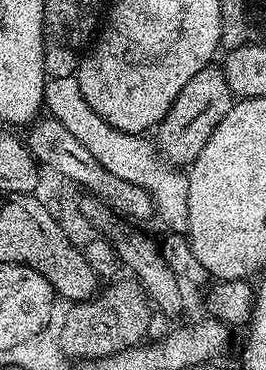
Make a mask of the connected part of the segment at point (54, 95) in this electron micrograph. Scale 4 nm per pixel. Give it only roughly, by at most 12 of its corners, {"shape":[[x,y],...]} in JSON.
{"shape":[[73,75],[45,84],[44,110],[103,166],[189,230],[189,176],[141,135],[87,105]]}

